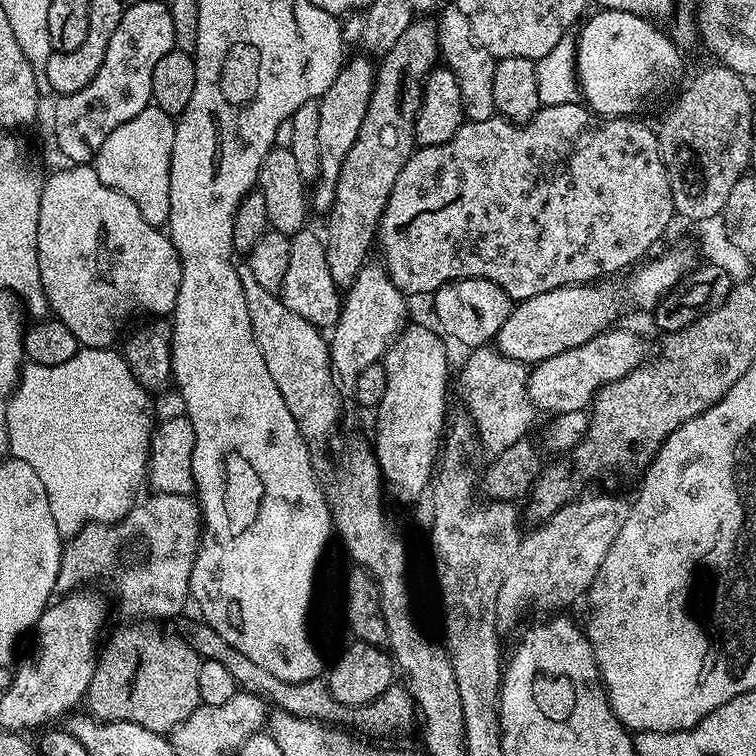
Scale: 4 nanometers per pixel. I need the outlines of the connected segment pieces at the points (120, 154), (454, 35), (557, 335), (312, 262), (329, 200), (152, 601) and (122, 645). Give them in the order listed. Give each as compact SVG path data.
M149 106L141 110L130 122L122 122L118 130L113 130L110 138L102 142L94 161L94 167L98 178L110 190L118 190L118 194L126 194L134 206L138 206L138 214L146 218L150 226L163 229L170 218L170 158L174 150L174 130L176 120L166 110L155 106Z
M451 6L441 7L434 23L439 34L440 56L454 74L458 90L462 90L465 121L486 122L486 118L497 115L494 106L494 70L497 57L492 56L490 50L482 46L482 42L478 42L478 34L474 34L474 26L470 26L470 18L466 18L462 10Z
M596 282L568 284L519 301L506 322L502 322L502 330L498 330L494 341L496 351L506 358L514 358L519 364L535 366L611 329L619 321L622 298L616 287L602 285Z
M305 230L291 237L290 266L286 266L286 278L282 278L282 286L278 293L281 300L298 318L306 318L306 322L315 324L321 330L331 330L340 321L342 303L341 289L330 274L330 266L326 266L326 244L316 232Z
M359 54L349 59L340 67L338 78L319 97L320 113L318 114L318 166L320 175L310 188L310 204L320 214L326 214L334 206L334 194L338 174L342 170L342 162L346 160L346 154L350 152L350 146L354 146L354 138L358 138L358 130L362 128L362 118L366 118L366 106L370 104L370 94L374 90L376 81L376 68L371 64L369 57Z
M152 494L149 497L145 504L144 501L137 503L115 524L88 524L63 545L56 575L57 593L67 594L85 586L99 586L109 597L112 595L116 599L121 614L128 616L124 618L176 616L183 610L184 603L190 600L190 574L200 548L202 509L192 496Z
M128 622L108 640L108 645L98 652L98 663L94 670L94 678L88 687L86 708L98 720L117 720L118 722L134 722L138 726L146 726L146 730L154 730L161 734L171 733L172 729L186 718L195 708L200 707L198 694L198 670L200 655L195 652L183 635L171 636L156 622Z

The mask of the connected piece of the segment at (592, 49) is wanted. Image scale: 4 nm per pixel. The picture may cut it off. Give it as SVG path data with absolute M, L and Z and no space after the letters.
M609 8L590 16L579 25L576 36L576 79L583 103L597 116L635 117L648 100L666 95L679 82L684 72L681 49L670 36L659 32L649 17Z

